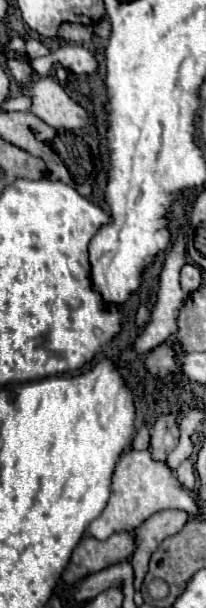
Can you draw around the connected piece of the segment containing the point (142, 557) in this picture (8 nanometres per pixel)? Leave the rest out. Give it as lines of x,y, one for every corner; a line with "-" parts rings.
168,509
168,511
160,511
156,515
152,515
150,519
146,519
136,531
136,551
132,555
132,567
136,573
136,591
140,591
144,577
148,573
148,561
152,557
152,553
156,551
156,547
170,535
176,535
176,531
180,531
180,527
184,527
184,523
188,521
188,513
180,511
180,509

